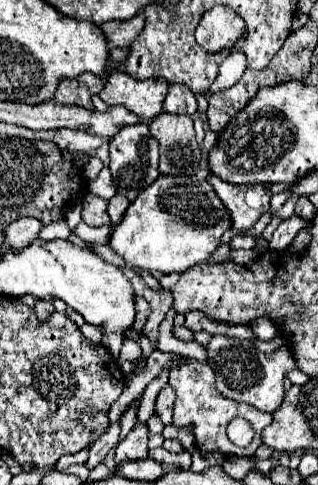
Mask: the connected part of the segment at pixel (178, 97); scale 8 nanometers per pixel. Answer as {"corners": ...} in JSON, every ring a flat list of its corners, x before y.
{"corners":[[170,84,168,96,164,100,164,112,192,116,196,110,198,110,198,104,196,104,196,98,194,98,192,90,186,90,186,86]]}

